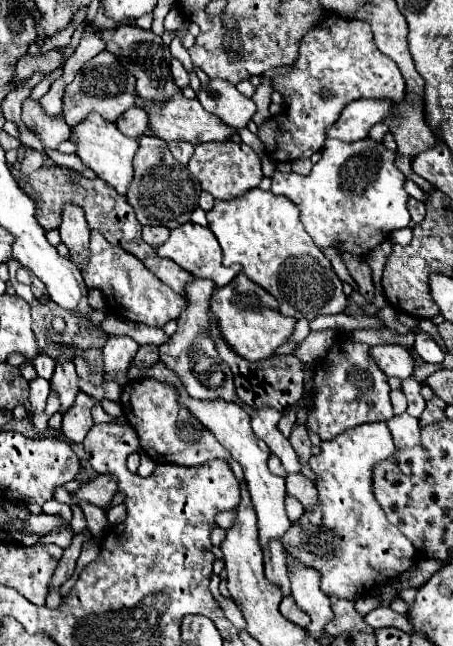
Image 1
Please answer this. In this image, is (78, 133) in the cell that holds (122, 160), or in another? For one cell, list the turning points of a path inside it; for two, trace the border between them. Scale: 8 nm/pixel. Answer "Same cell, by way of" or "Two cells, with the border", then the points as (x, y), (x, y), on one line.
Same cell, by way of (98, 150)

